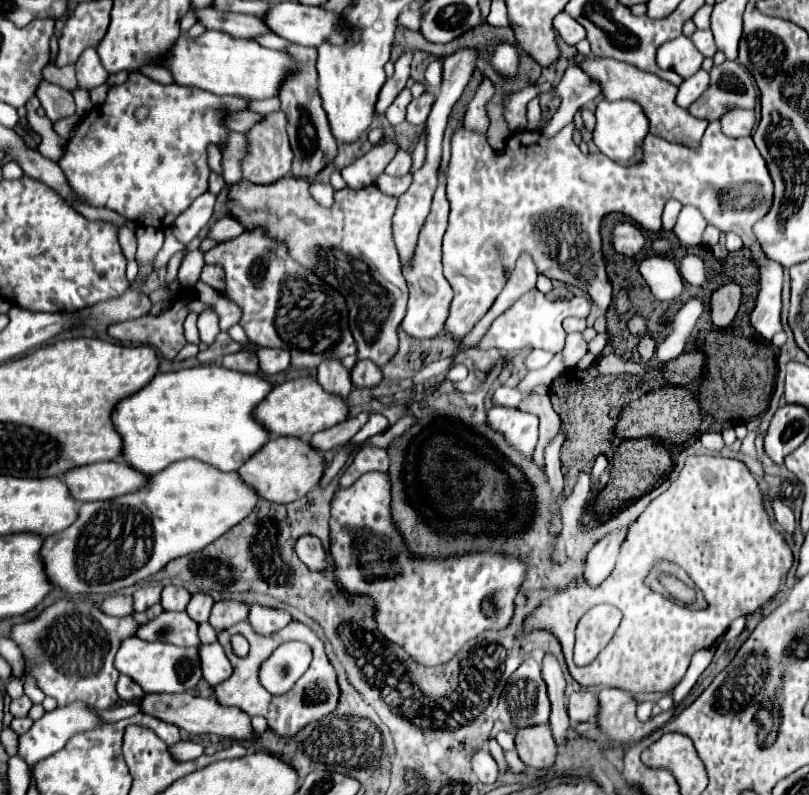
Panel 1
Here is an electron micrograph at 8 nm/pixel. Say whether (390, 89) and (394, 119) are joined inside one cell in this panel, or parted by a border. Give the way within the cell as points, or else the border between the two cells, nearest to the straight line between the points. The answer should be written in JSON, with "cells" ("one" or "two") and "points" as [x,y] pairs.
{"cells":"two","points":[[384,114],[387,111],[387,108],[389,108],[389,106],[395,101],[395,98],[397,98],[397,96],[406,88]]}

